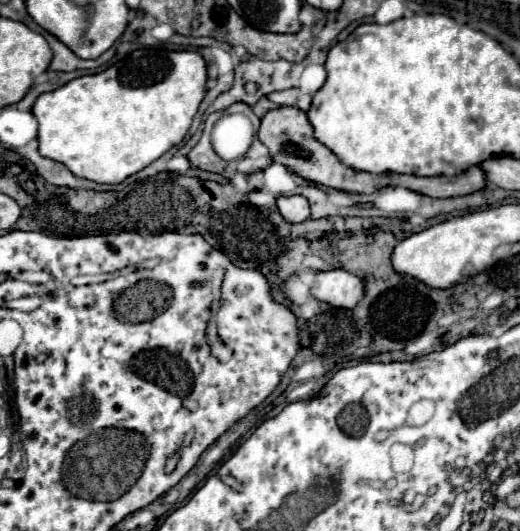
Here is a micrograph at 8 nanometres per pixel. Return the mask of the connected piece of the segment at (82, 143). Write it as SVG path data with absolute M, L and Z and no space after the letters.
M144 49L144 57L140 59L112 65L102 73L84 75L50 93L42 93L32 109L40 123L40 155L64 163L76 177L106 185L122 183L184 139L206 95L206 81L206 61L200 53Z

